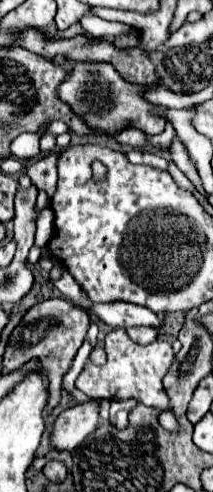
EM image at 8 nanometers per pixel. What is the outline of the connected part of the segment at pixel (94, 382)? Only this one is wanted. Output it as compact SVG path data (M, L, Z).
M113 329L105 337L105 353L107 363L105 365L93 365L91 361L85 363L83 371L79 373L75 387L89 395L91 399L109 399L109 401L123 401L123 399L137 399L143 405L165 409L169 399L163 391L163 377L167 369L173 363L173 347L167 341L153 341L151 345L137 345L133 343L125 329Z

